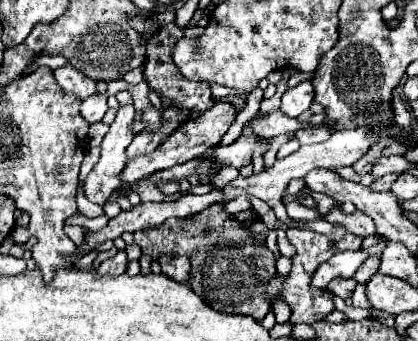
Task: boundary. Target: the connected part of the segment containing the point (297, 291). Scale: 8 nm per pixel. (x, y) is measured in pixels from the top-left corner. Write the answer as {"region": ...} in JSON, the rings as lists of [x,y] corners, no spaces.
{"region":[[[337,226],[337,228],[339,228],[339,238],[337,236],[329,236],[329,234],[317,234],[317,232],[311,232],[311,230],[299,230],[299,228],[289,228],[287,230],[287,238],[297,248],[297,256],[291,258],[293,260],[293,268],[291,268],[289,278],[283,280],[281,276],[275,276],[269,282],[269,286],[267,286],[267,294],[269,294],[271,300],[275,300],[277,294],[283,294],[285,302],[291,306],[291,320],[289,320],[291,324],[315,324],[315,322],[323,320],[329,312],[333,312],[333,300],[331,300],[333,294],[329,290],[313,288],[309,284],[311,276],[313,276],[313,272],[317,270],[317,266],[321,262],[329,260],[337,252],[359,250],[361,242],[363,242],[361,236],[355,236],[347,228],[343,228],[343,226]]]}

